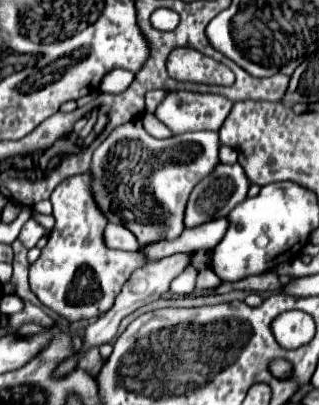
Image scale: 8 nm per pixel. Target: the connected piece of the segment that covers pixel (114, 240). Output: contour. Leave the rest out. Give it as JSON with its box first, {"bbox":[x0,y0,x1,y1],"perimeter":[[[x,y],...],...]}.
{"bbox":[103,223,139,251],"perimeter":[[[109,223],[103,231],[103,241],[109,249],[121,249],[121,251],[137,251],[139,243],[135,239],[135,235],[121,225],[113,225]]]}

